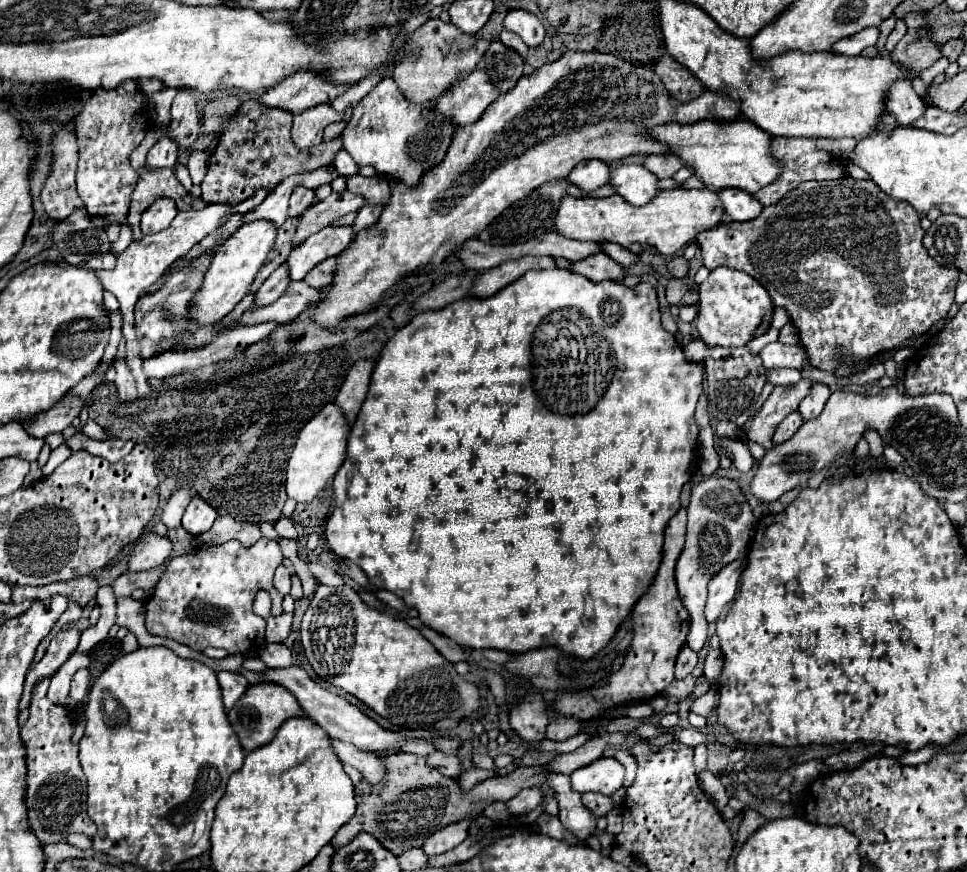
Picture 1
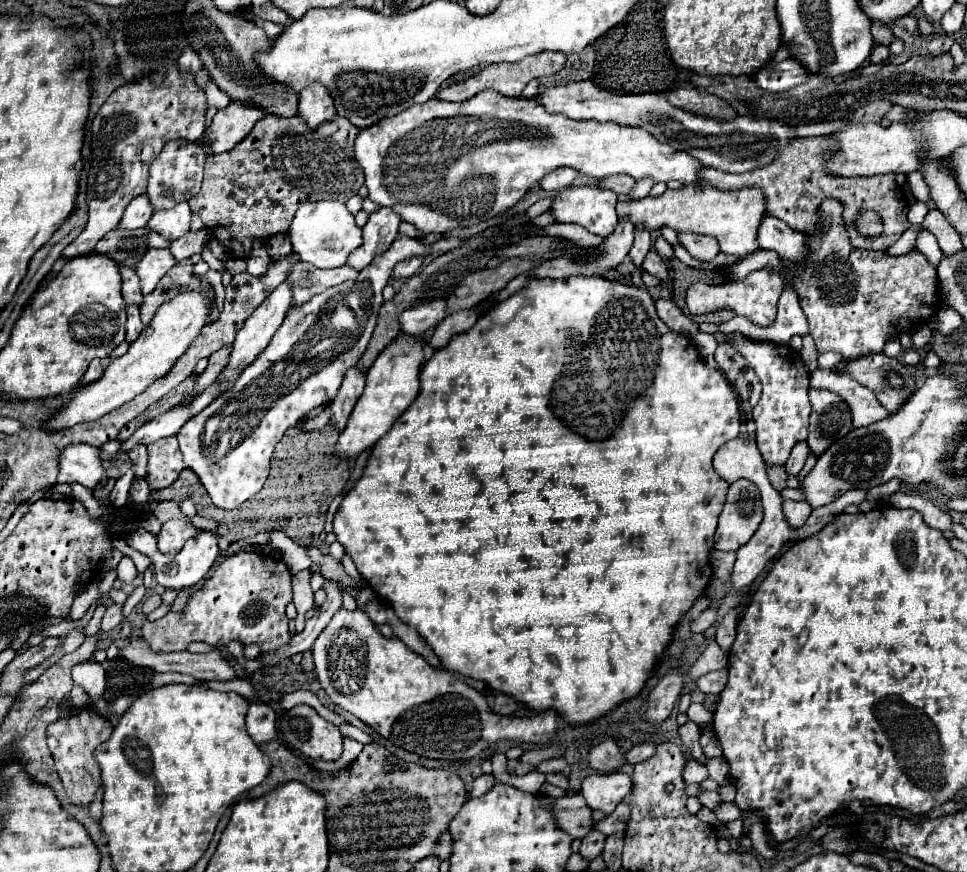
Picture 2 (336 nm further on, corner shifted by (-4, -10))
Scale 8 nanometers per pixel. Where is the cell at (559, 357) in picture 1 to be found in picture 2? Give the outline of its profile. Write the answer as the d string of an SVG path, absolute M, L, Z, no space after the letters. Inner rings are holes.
M572 276L572 278L562 278L562 280L552 280L552 278L542 278L542 280L534 280L530 282L522 292L510 296L508 300L500 302L498 306L494 306L492 310L488 310L486 314L482 314L478 318L478 322L468 330L468 332L460 332L454 338L450 338L450 342L444 348L438 348L438 352L432 354L432 358L422 366L420 370L420 394L418 398L404 410L404 414L394 422L394 426L390 428L390 432L386 436L382 436L370 450L370 458L368 464L364 466L362 476L354 482L352 490L346 492L344 500L340 502L340 508L334 514L334 534L336 540L344 546L346 554L354 560L358 572L364 576L364 580L368 580L368 584L374 588L374 592L390 602L392 610L396 612L396 616L410 628L416 628L418 634L432 646L432 650L436 652L436 656L442 660L446 670L452 672L460 672L468 678L476 678L476 680L484 680L490 688L510 694L512 698L528 704L534 712L540 710L548 710L554 708L556 712L560 712L570 724L586 724L606 712L610 712L616 704L620 704L626 698L636 696L644 682L648 680L648 672L652 670L654 662L662 656L662 650L666 648L666 644L672 638L672 630L678 624L678 620L684 616L684 612L694 604L694 600L698 596L704 594L704 588L712 576L712 568L710 568L710 560L708 560L708 552L714 546L714 530L718 524L718 516L722 512L724 500L726 500L726 492L728 492L728 482L722 480L714 468L712 468L712 456L716 454L716 450L736 438L740 434L740 412L738 412L738 394L734 392L734 388L730 386L730 382L724 378L724 374L720 370L710 370L706 368L702 356L698 354L696 346L686 338L686 336L678 336L676 332L672 332L658 316L656 316L656 308L654 308L654 300L650 298L646 288L636 288L636 286L626 286L620 282L612 282L606 280L602 276ZM550 552L568 552L562 558L558 556L550 556Z

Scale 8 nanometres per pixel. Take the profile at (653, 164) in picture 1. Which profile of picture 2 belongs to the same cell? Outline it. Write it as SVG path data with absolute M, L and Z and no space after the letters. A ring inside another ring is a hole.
M616 174L610 176L610 178L602 178L600 180L602 188L614 190L616 194L630 194L630 190L634 188L634 184L636 184L636 180L630 178L627 174Z

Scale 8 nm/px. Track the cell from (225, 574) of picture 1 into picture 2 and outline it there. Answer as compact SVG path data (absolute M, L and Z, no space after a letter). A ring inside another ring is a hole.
M238 552L230 558L226 558L214 572L214 576L196 590L182 612L178 614L166 614L164 618L156 622L144 622L140 636L150 646L152 652L182 652L188 648L190 642L204 642L208 646L228 646L230 642L240 642L242 646L256 644L262 652L272 652L284 644L290 642L290 630L288 630L288 616L284 614L286 604L292 600L292 586L290 586L292 574L288 572L286 564L282 560L262 556L258 552Z

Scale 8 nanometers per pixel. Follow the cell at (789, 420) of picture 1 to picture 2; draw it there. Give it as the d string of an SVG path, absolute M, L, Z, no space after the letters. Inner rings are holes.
M798 442L798 444L792 448L788 462L784 464L784 466L786 466L786 472L788 472L788 474L798 476L798 472L804 468L804 462L806 462L808 454L810 454L808 444L806 444L806 442Z

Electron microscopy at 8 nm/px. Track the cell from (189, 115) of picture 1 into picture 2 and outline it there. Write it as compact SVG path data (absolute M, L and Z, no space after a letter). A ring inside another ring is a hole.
M170 140L162 148L158 160L150 166L150 182L148 182L148 198L154 204L156 210L160 208L172 208L174 204L182 200L190 200L194 194L198 194L198 188L202 184L202 172L204 172L206 154L198 142L190 140Z

